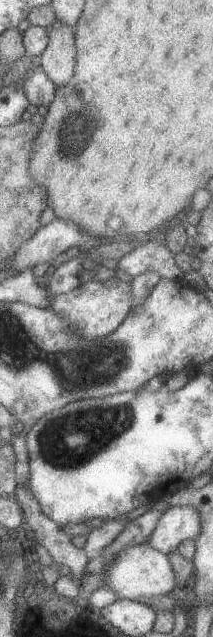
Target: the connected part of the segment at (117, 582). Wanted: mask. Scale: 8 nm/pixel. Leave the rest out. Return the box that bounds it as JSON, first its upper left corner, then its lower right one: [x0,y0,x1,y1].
[103,542,181,600]

